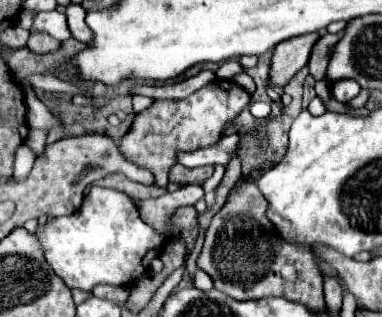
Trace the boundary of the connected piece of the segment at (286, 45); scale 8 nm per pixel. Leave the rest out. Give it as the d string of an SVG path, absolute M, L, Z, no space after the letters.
M318 32L314 34L304 34L302 38L290 38L286 42L280 42L274 48L272 56L272 70L270 70L270 80L286 86L286 82L302 68L308 64L310 50L314 42L320 38Z

